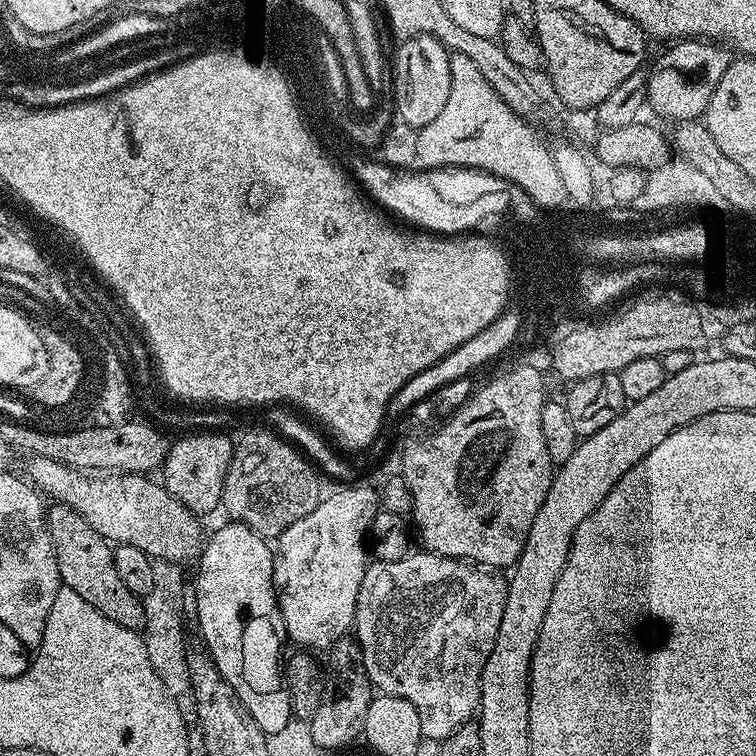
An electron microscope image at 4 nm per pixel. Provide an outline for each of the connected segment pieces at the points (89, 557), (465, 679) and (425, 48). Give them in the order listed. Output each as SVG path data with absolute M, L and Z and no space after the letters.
M53 503L47 509L46 519L61 585L74 590L82 602L90 602L90 606L94 606L98 614L110 618L110 622L118 622L118 626L127 628L143 629L143 624L146 624L145 601L120 584L118 570L114 570L113 545L101 537L82 514L76 513L68 505Z
M423 550L409 551L396 562L376 560L364 569L356 599L354 639L360 643L366 674L394 685L399 698L406 698L418 710L425 741L442 741L477 715L482 670L494 650L502 610L506 610L508 580L500 576L483 566Z
M410 36L396 52L396 104L394 112L403 123L418 130L428 125L428 118L438 118L446 98L450 98L450 62L448 48L433 36Z

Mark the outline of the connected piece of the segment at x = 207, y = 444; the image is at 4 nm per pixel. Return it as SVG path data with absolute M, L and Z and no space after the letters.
M196 430L191 434L181 435L181 440L173 439L171 448L162 465L163 487L195 514L212 512L221 507L224 499L224 483L228 467L232 461L233 441L227 440L220 430Z

